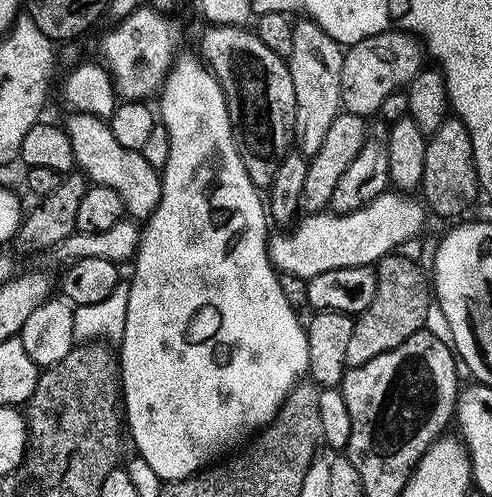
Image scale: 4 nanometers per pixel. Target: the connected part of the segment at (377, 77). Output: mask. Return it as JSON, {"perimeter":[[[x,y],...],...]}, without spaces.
{"perimeter":[[[385,31],[370,35],[360,42],[349,44],[342,58],[341,99],[343,110],[349,115],[362,118],[377,114],[390,93],[409,86],[411,80],[423,68],[424,47],[411,32]]]}

